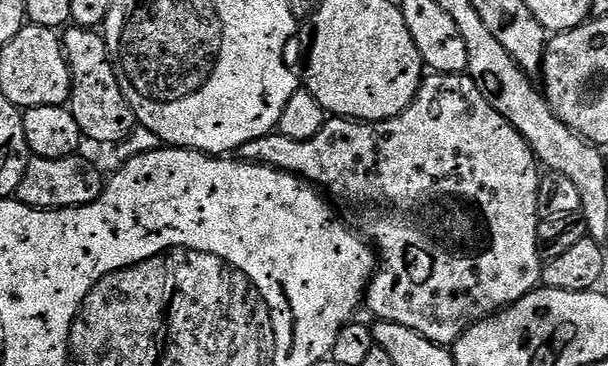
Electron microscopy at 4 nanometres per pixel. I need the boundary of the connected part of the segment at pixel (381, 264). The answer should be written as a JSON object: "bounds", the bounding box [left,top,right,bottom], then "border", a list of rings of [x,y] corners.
{"bounds":[235,72,543,348],"border":[[[467,72],[426,73],[415,100],[411,100],[411,104],[407,104],[407,108],[397,118],[388,118],[382,122],[359,122],[352,118],[333,116],[323,124],[323,128],[319,128],[319,132],[315,132],[315,136],[311,136],[311,140],[291,140],[291,136],[274,132],[267,136],[259,136],[259,140],[247,140],[247,144],[240,146],[235,154],[240,161],[254,162],[260,166],[282,170],[297,178],[304,178],[306,182],[320,188],[332,199],[336,209],[368,239],[379,259],[377,271],[373,273],[373,279],[369,281],[369,289],[365,291],[364,301],[367,310],[369,306],[370,312],[374,314],[372,316],[374,319],[391,324],[403,324],[403,328],[411,328],[411,332],[419,332],[419,336],[427,336],[427,340],[449,348],[475,323],[483,321],[498,310],[504,310],[506,306],[513,305],[532,290],[538,289],[543,263],[537,251],[535,236],[539,221],[537,205],[542,171],[527,140],[523,140],[523,136],[519,136],[516,128],[503,116],[499,116],[499,112],[495,112],[491,104],[487,104],[483,92],[479,92],[475,80],[471,80]]]}

